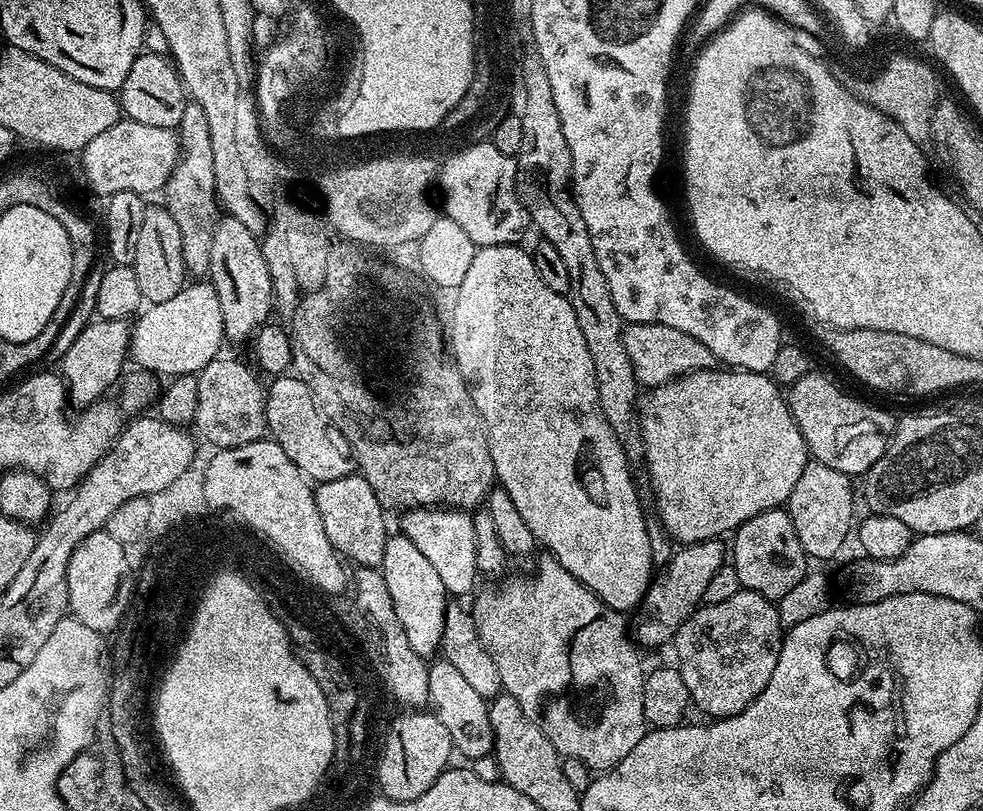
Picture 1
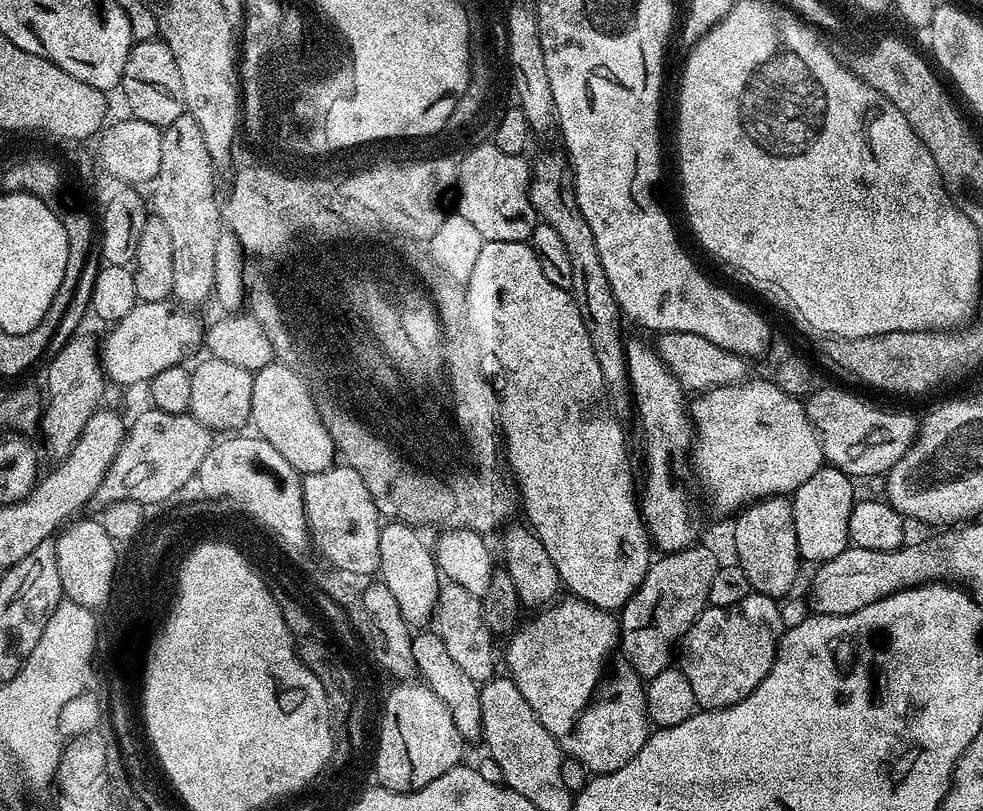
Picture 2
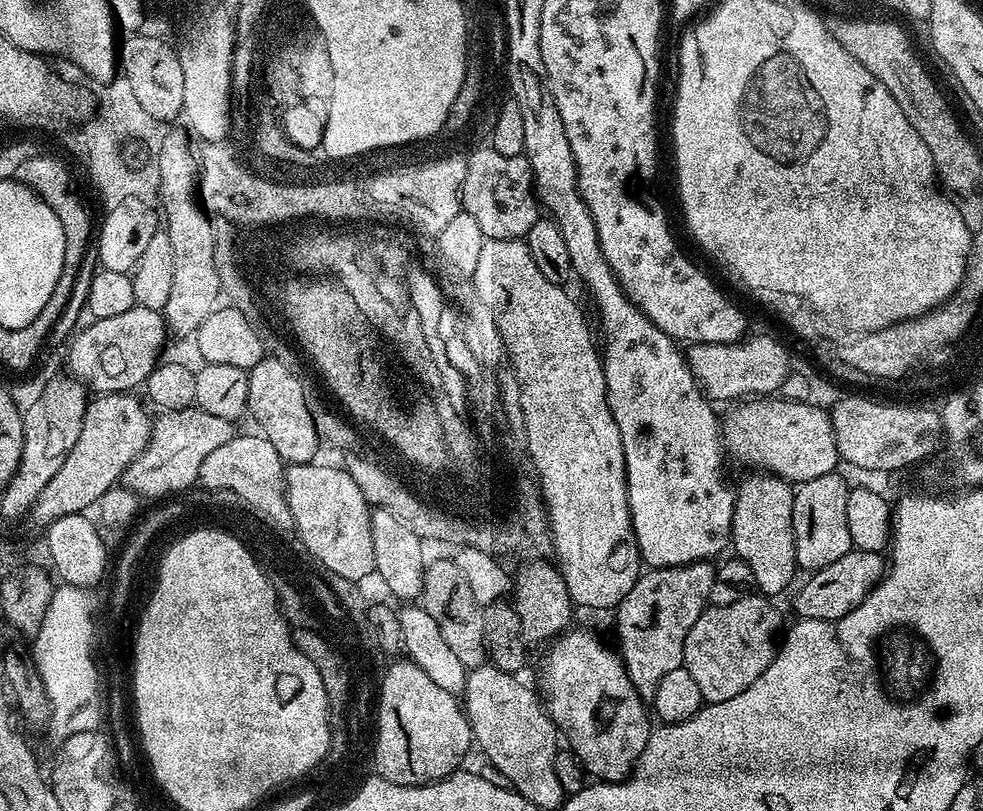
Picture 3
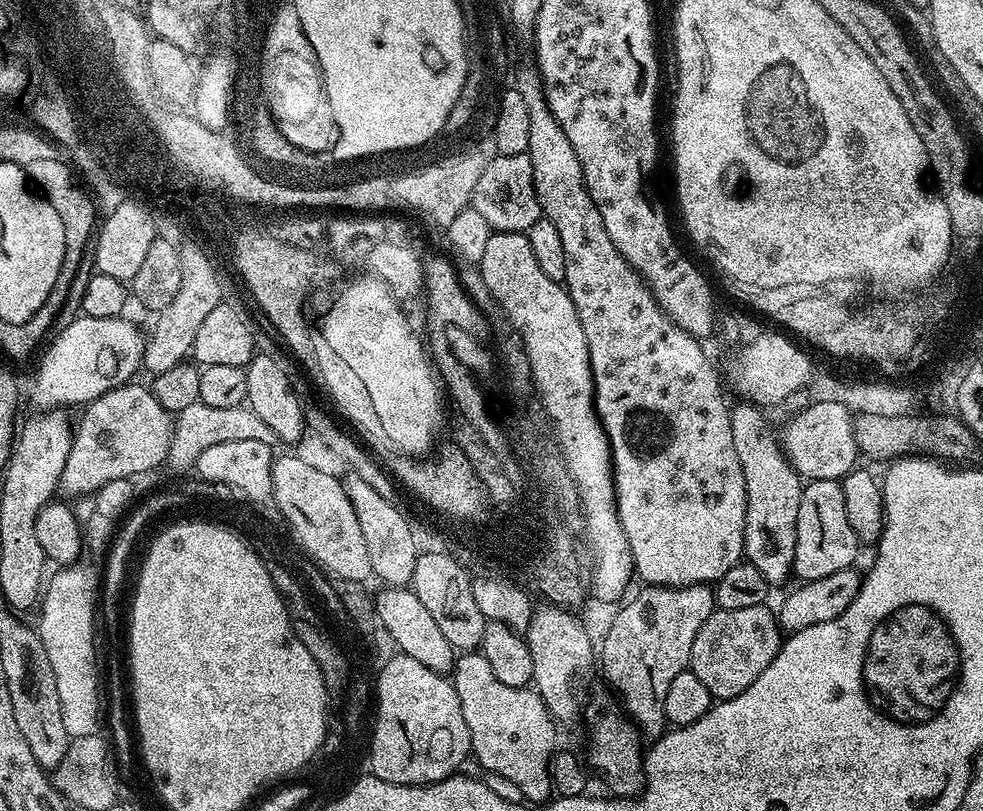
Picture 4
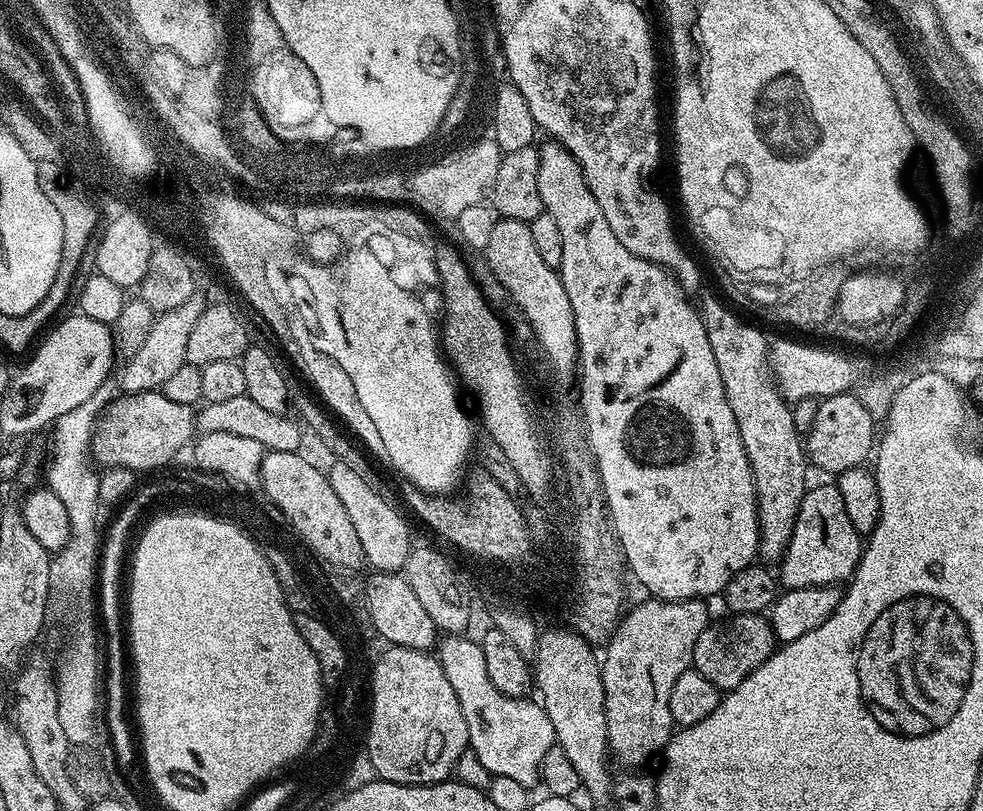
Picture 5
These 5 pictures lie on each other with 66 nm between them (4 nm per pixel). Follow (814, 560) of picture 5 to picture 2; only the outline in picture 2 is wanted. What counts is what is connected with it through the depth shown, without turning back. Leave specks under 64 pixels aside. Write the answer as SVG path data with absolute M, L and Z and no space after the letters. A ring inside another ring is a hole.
M825 466L810 474L810 478L806 478L806 482L802 482L802 486L791 493L794 534L798 538L801 561L823 562L838 558L838 554L842 554L842 550L850 546L848 523L854 503L852 484L853 477L837 468Z

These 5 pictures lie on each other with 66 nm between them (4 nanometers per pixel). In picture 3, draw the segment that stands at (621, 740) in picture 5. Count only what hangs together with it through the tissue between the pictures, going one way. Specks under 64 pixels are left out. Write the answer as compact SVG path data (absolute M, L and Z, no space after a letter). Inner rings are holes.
M699 560L686 566L645 571L638 578L638 582L630 586L630 594L626 594L626 598L622 598L622 602L616 605L614 615L616 615L617 642L615 643L618 645L620 661L624 663L626 674L636 687L641 700L651 702L654 690L658 690L658 682L666 678L670 670L678 670L683 665L683 644L694 622L698 621L699 616L710 604L710 590L716 571L717 569L706 560Z

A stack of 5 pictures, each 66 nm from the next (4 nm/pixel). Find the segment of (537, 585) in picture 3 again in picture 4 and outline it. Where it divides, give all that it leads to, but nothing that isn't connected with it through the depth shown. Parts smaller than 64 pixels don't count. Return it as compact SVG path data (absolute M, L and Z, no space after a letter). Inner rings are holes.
M551 602L545 604L545 608L537 607L533 611L526 631L526 641L533 662L531 683L548 707L552 719L557 725L564 726L581 719L580 679L587 678L592 664L594 668L594 652L592 656L592 640L588 637L583 622L575 616L575 611Z

